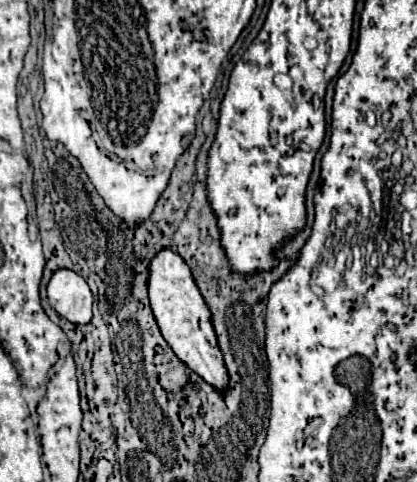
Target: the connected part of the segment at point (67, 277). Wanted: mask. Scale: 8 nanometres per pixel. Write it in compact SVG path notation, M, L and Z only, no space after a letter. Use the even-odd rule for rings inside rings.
M70 269L54 271L48 283L48 301L54 311L70 323L84 325L92 319L92 291L88 283Z

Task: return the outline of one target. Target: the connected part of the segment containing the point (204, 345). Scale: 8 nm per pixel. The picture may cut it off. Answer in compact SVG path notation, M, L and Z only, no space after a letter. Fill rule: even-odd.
M162 249L160 253L156 253L156 257L150 263L148 289L150 289L150 305L158 321L158 327L166 343L176 353L176 357L184 361L194 373L198 373L206 383L210 383L216 391L226 391L230 377L224 365L222 351L218 347L218 339L214 335L212 315L184 259L170 249Z

